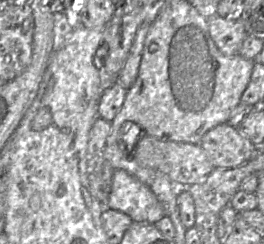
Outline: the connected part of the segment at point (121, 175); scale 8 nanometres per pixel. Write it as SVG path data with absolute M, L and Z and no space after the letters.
M114 170L112 189L105 208L127 214L133 222L155 224L166 216L152 190L124 170Z

